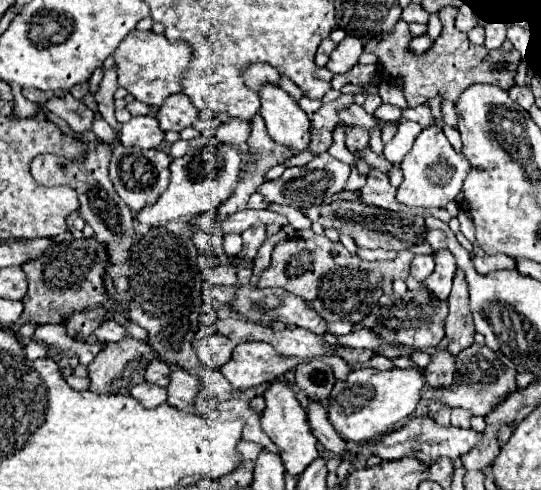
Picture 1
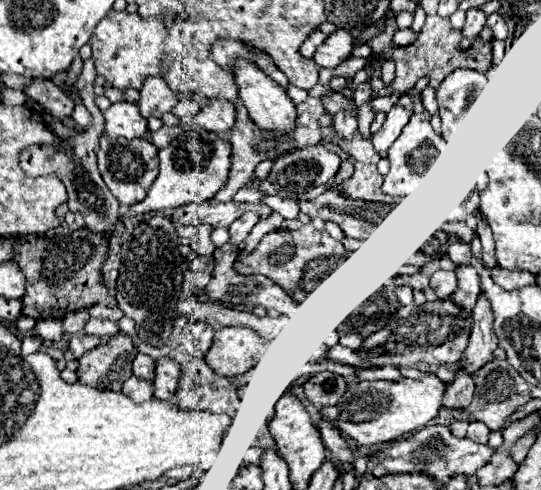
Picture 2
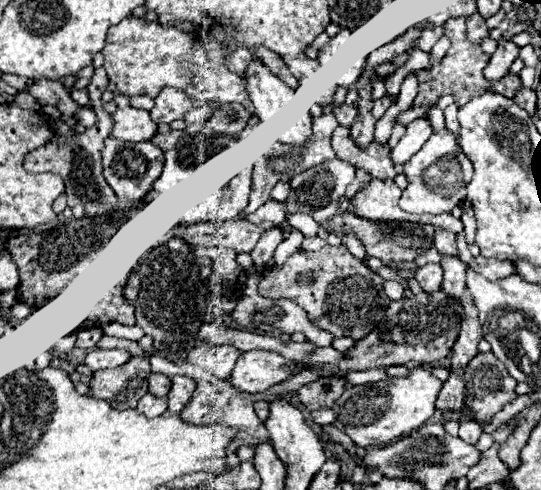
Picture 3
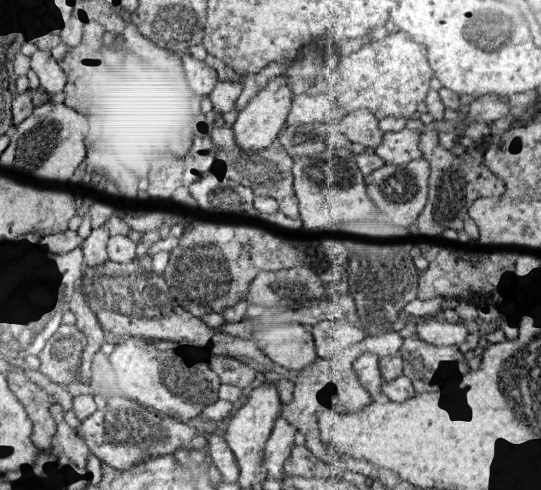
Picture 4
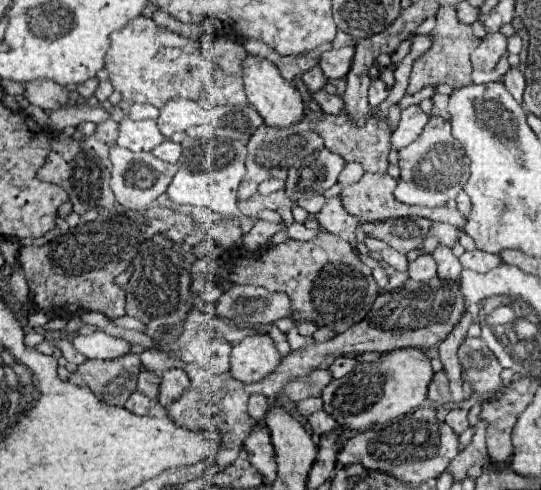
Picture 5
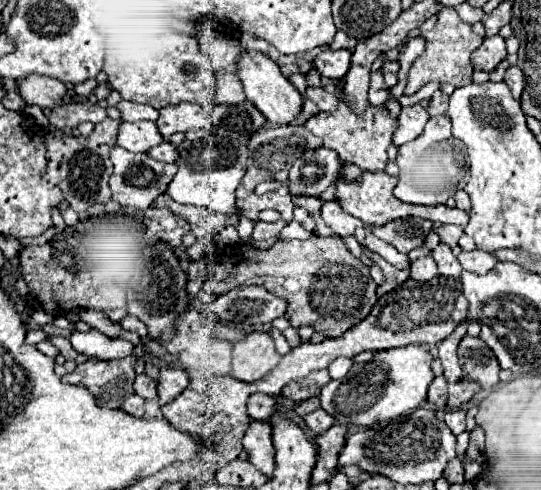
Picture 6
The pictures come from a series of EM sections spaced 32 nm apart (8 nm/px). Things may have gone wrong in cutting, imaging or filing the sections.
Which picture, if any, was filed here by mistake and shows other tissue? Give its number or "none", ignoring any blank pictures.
none

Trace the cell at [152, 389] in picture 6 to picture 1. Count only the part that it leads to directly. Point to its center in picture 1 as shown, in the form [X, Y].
[159, 373]

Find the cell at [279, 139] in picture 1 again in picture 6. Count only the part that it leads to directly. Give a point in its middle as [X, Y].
[281, 104]

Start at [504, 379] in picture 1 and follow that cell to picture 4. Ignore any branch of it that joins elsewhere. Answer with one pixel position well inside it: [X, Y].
[59, 360]

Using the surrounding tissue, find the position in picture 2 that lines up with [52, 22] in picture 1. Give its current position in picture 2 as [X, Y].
[33, 8]

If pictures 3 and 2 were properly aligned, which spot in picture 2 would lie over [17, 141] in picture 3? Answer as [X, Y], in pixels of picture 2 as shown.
[12, 141]

